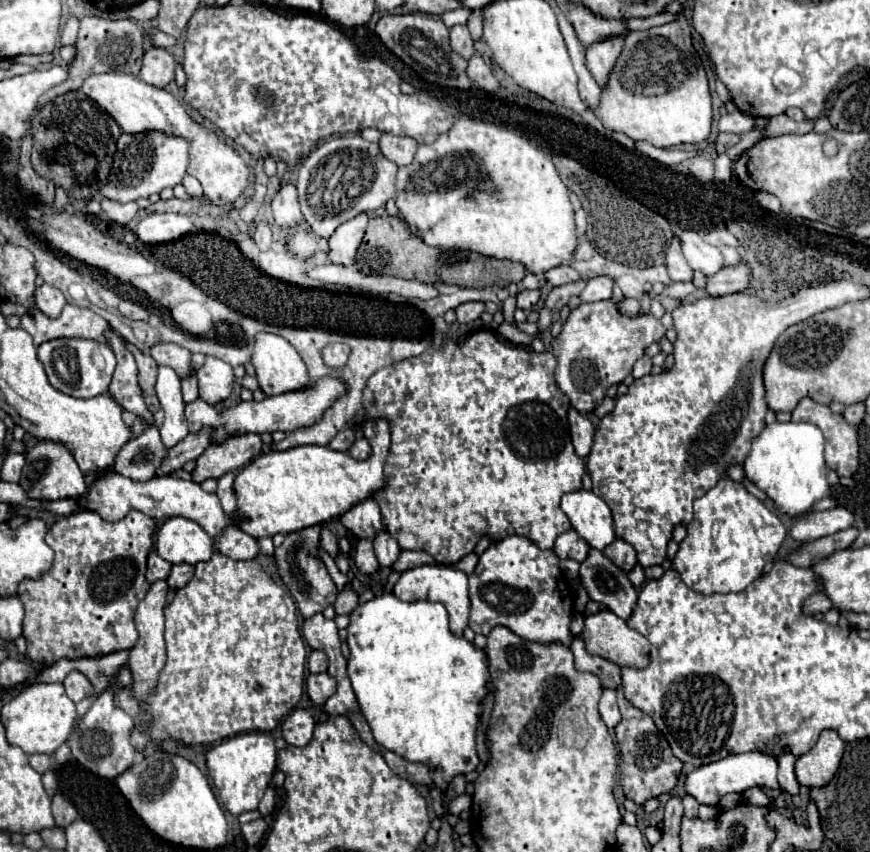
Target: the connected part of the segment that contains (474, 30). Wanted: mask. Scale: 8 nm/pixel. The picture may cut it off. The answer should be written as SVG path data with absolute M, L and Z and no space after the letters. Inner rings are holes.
M474 13L468 19L468 29L470 29L470 35L474 41L478 41L482 37L482 15L480 13Z

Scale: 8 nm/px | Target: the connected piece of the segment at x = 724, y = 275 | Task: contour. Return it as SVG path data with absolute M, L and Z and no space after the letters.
M744 259L736 267L726 267L720 269L716 275L710 275L706 279L704 291L712 297L720 297L720 295L746 291L750 283L752 283L752 271L750 271L750 263Z

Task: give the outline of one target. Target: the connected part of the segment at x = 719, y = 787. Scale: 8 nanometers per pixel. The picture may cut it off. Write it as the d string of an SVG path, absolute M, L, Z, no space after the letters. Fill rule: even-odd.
M750 751L750 753L734 753L728 755L720 761L708 763L698 767L696 771L692 771L686 777L686 793L694 795L698 799L698 803L704 805L718 805L718 801L728 795L728 793L744 793L750 787L770 787L770 789L778 789L778 781L776 781L776 773L778 773L778 757L776 755L768 755L762 751Z

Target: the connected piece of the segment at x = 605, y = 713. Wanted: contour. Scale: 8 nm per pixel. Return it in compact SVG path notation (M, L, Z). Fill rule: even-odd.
M604 689L602 699L600 699L600 715L608 729L614 729L616 723L620 721L620 711L616 705L616 691L614 689Z

